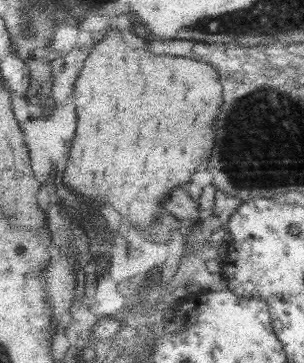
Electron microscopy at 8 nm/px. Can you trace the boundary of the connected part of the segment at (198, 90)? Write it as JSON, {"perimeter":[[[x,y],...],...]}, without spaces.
{"perimeter":[[[113,30],[105,40],[98,41],[87,57],[84,69],[77,76],[73,96],[79,121],[64,171],[64,185],[93,206],[87,213],[80,211],[80,219],[97,225],[106,223],[101,215],[105,206],[110,206],[121,216],[118,232],[113,232],[108,225],[103,228],[105,247],[102,250],[106,252],[117,238],[125,240],[127,251],[135,250],[135,242],[129,235],[131,228],[145,236],[143,233],[164,210],[169,193],[191,182],[201,164],[210,161],[211,150],[215,148],[213,124],[224,104],[224,86],[221,86],[218,70],[202,60],[157,56],[147,52],[145,46],[131,48],[125,44],[123,36]]]}

